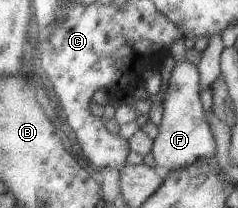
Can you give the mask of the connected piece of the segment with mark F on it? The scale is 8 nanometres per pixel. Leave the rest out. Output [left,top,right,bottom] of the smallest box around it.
[151,60,215,171]

